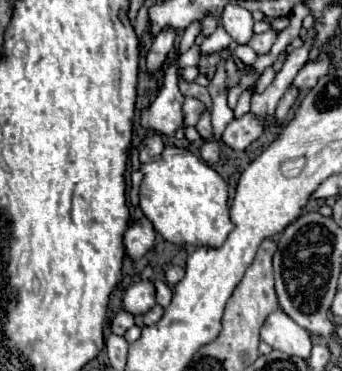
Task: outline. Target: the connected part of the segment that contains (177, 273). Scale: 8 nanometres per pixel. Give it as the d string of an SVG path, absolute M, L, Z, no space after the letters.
M170 266L166 270L166 282L170 288L174 288L182 278L184 278L184 268L180 268L180 266Z

